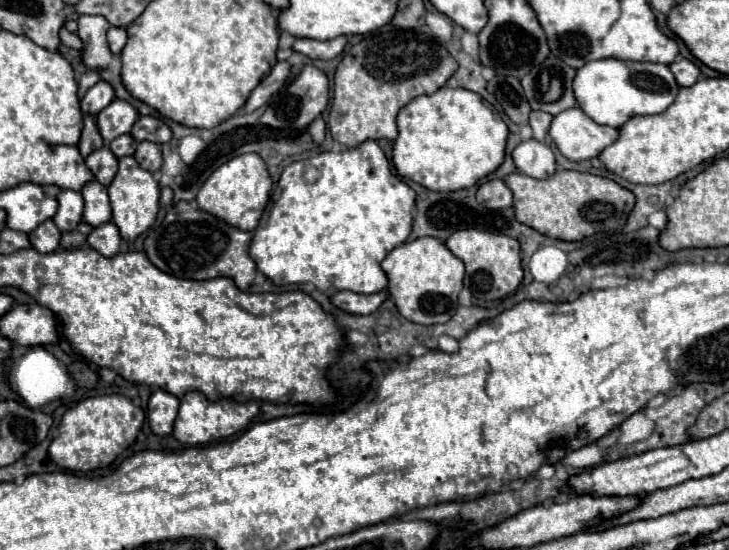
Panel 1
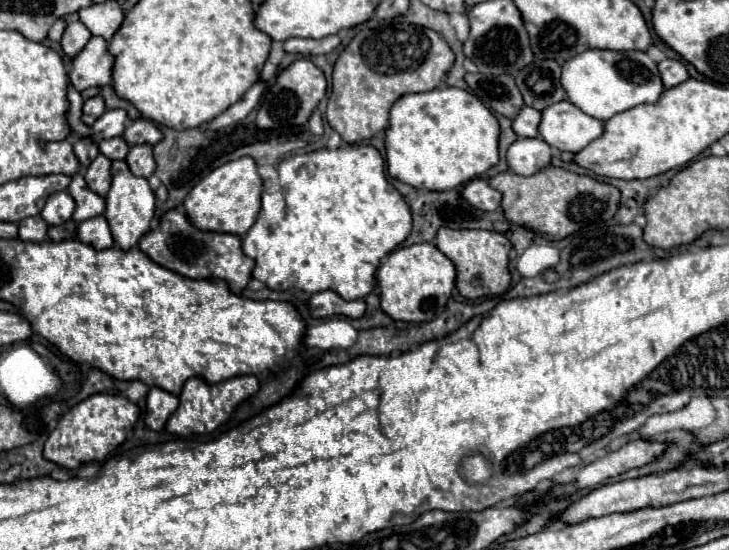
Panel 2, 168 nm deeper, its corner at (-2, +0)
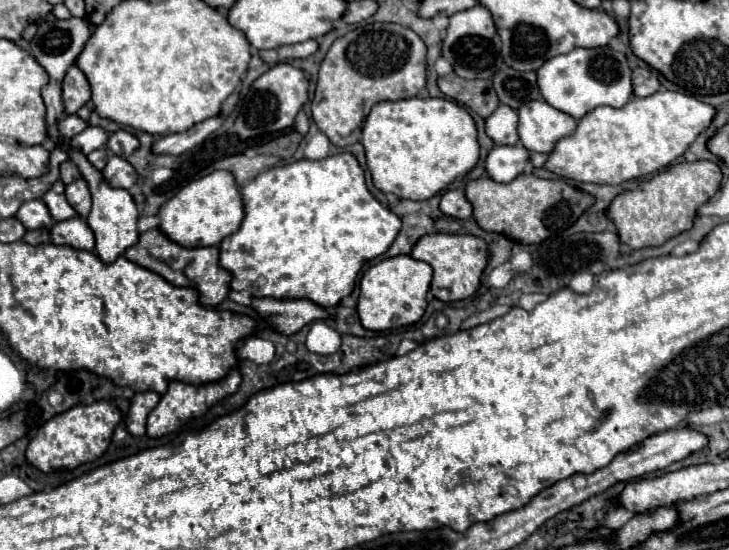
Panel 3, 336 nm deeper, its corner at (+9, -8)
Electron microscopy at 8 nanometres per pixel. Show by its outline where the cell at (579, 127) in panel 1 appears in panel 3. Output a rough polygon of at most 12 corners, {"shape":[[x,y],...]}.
{"shape":[[530,101],[518,109],[518,133],[528,151],[552,153],[576,119]]}

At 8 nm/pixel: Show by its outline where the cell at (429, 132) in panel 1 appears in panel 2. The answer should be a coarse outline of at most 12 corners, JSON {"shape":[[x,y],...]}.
{"shape":[[465,89],[399,97],[391,177],[429,191],[499,161],[499,123]]}

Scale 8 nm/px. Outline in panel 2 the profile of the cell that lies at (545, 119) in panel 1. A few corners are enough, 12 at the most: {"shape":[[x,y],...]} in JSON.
{"shape":[[523,107],[513,119],[519,137],[537,137],[539,113]]}

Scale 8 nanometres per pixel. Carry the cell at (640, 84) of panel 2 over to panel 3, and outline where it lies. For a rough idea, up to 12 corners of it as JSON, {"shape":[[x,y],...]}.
{"shape":[[578,47],[538,69],[546,103],[572,115],[634,97],[624,53]]}

